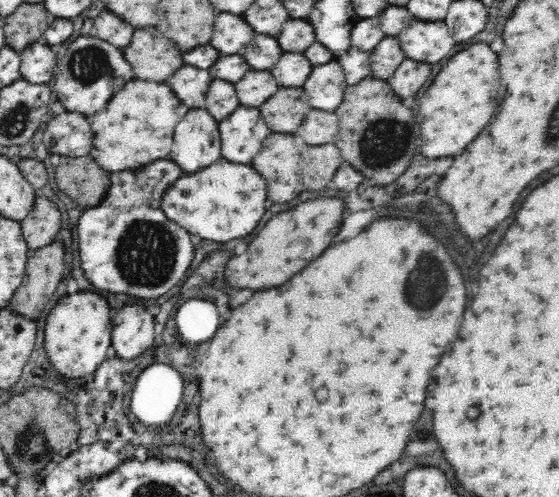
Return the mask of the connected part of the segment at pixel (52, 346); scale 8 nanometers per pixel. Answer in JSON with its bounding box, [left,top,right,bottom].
[44,293,111,379]

